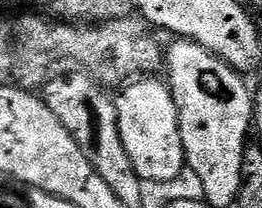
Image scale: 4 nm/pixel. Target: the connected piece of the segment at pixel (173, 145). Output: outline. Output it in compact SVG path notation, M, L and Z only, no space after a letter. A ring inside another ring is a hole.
M138 78L117 93L118 125L124 150L132 158L136 174L147 185L170 184L186 168L186 155L180 138L178 107L169 87L158 78Z

